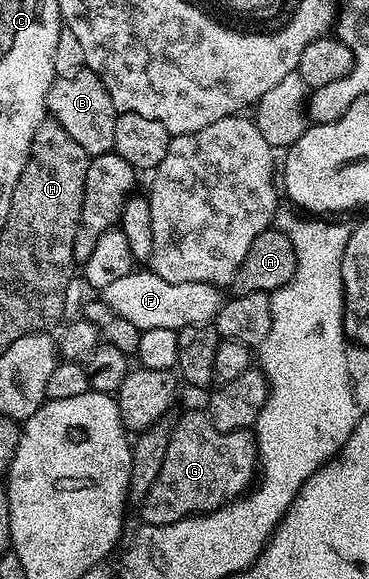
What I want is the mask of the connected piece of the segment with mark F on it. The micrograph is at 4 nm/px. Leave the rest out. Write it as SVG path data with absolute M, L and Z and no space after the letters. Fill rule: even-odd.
M137 268L133 273L107 284L107 288L100 291L99 298L108 310L123 316L123 320L135 324L135 328L142 331L153 328L179 331L184 326L212 323L223 301L221 294L218 287L206 282L171 284L163 280L163 276L154 274L152 269Z

